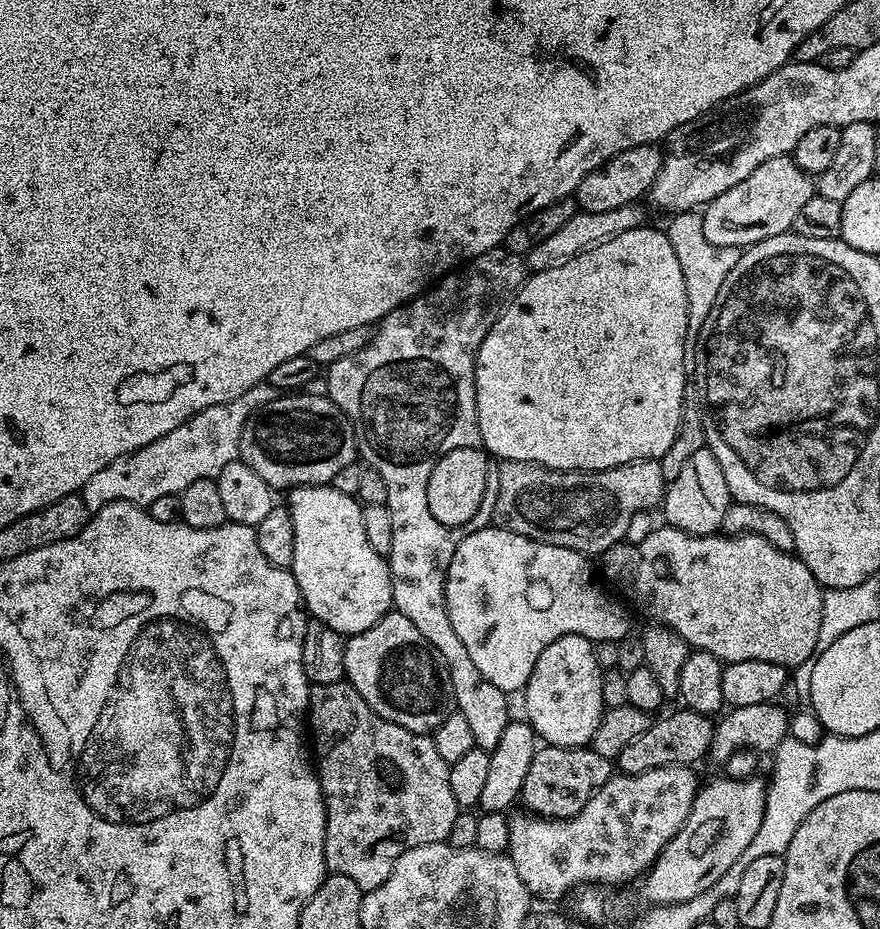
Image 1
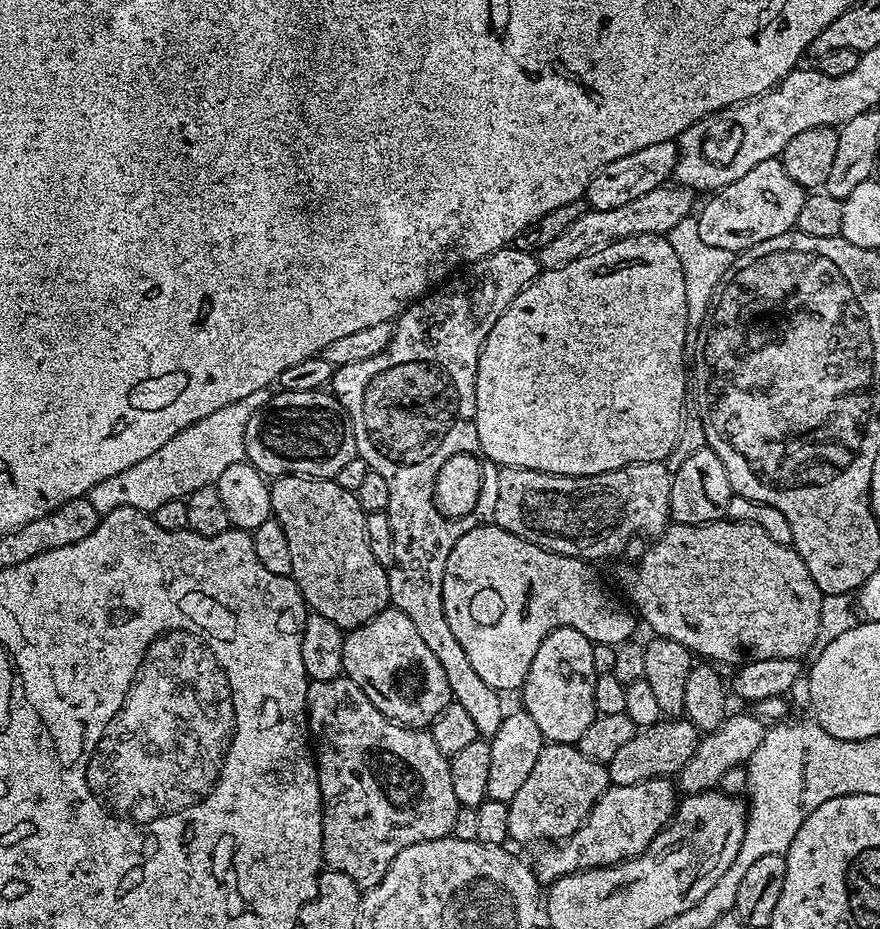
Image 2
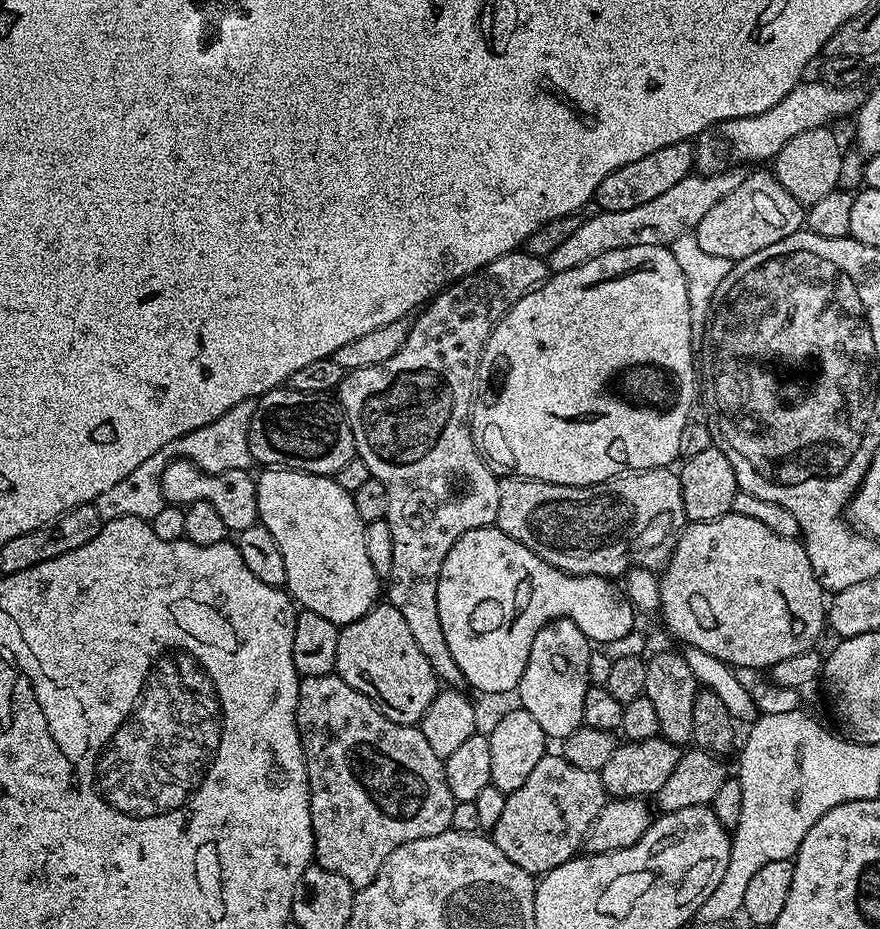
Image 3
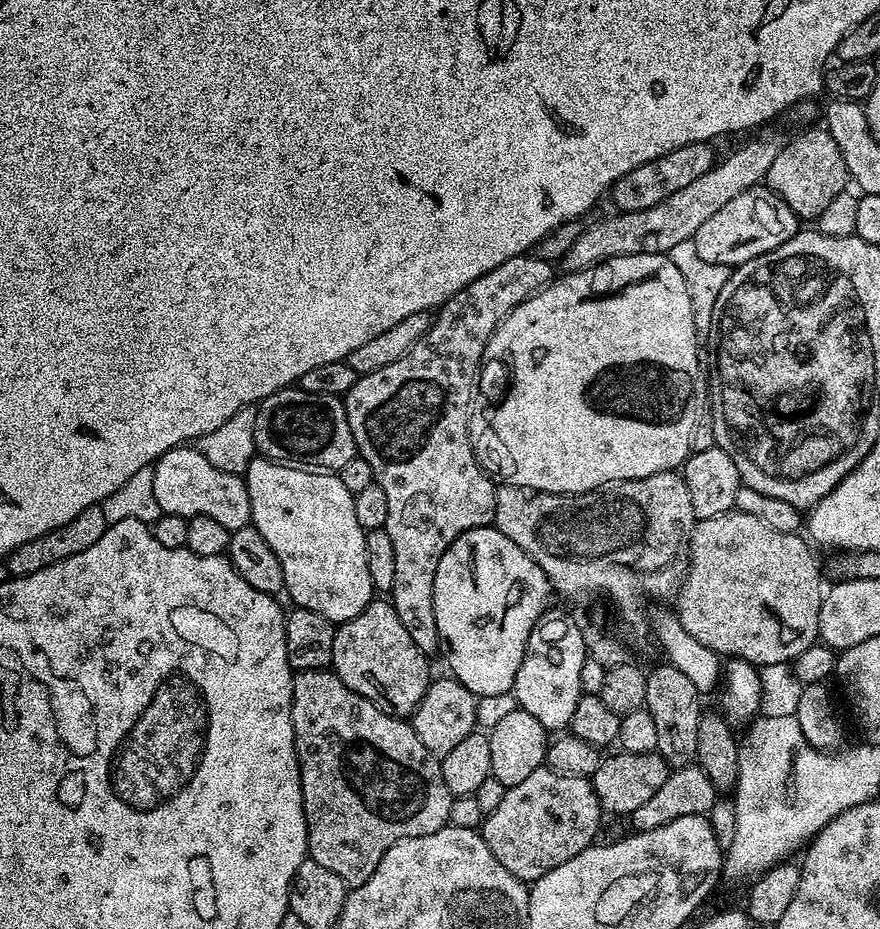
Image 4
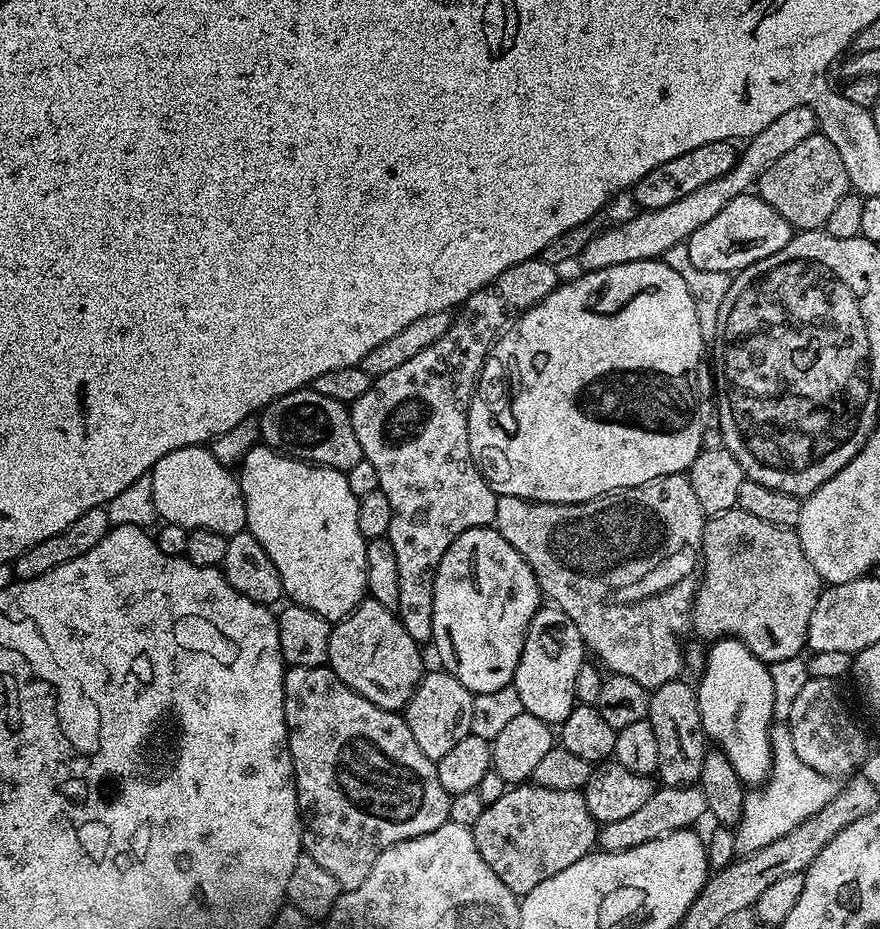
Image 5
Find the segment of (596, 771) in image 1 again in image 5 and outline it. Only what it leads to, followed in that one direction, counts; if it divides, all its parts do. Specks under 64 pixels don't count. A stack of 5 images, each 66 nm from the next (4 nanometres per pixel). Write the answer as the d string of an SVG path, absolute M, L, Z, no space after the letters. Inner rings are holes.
M525 782L509 787L498 798L498 802L485 804L478 822L471 826L474 842L480 847L480 853L507 882L517 896L523 897L538 882L546 882L546 878L554 878L554 874L566 870L566 866L574 866L578 858L588 855L598 844L598 825L586 804L583 791L554 790L535 782Z

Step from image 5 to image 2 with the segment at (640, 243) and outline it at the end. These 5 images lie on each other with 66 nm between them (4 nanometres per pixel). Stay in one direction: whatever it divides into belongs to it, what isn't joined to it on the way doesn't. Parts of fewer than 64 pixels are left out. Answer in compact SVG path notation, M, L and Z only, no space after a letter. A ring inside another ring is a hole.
M665 186L658 190L650 190L650 194L642 194L642 198L634 198L634 202L626 206L618 206L618 210L602 210L601 212L586 210L582 218L578 218L578 222L566 226L566 230L562 230L558 238L554 238L546 247L539 249L540 267L541 269L561 268L622 238L642 234L667 236L670 230L674 230L674 226L678 226L678 222L693 215L692 199L694 199L694 193L691 188Z

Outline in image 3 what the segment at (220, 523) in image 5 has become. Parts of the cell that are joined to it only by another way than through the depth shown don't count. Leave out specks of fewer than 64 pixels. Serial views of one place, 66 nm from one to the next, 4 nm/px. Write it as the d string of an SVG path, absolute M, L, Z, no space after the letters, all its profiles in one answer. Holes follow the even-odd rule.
M173 459L165 468L162 480L162 491L167 503L187 506L199 500L209 500L218 510L222 522L226 522L229 533L239 534L258 520L258 498L256 497L256 481L248 470L226 470L222 474L214 474L195 468L187 460Z

